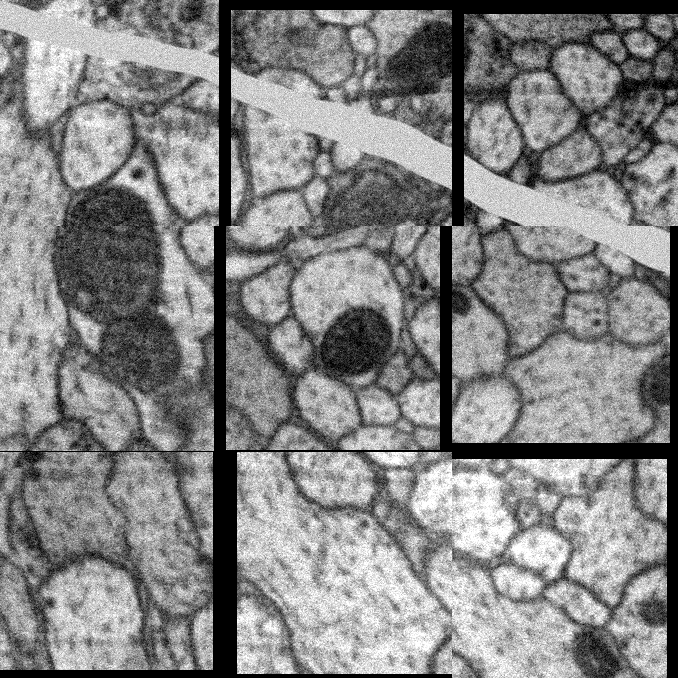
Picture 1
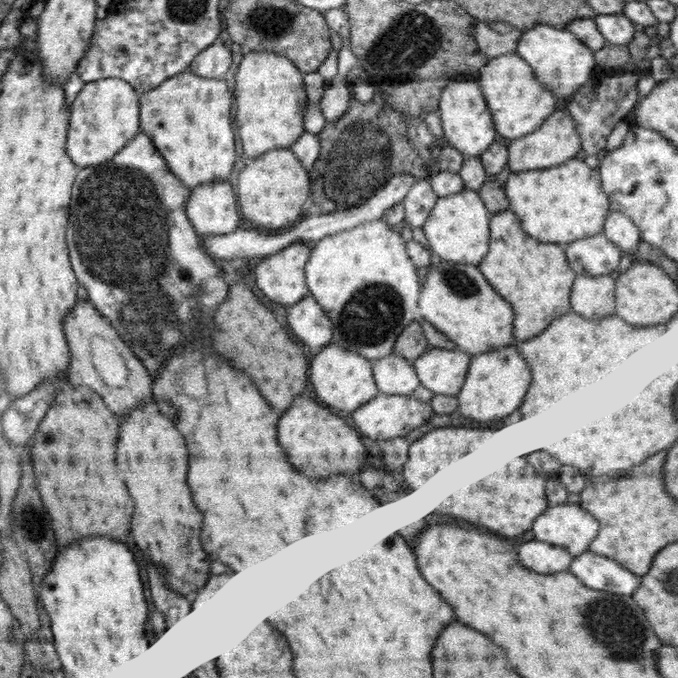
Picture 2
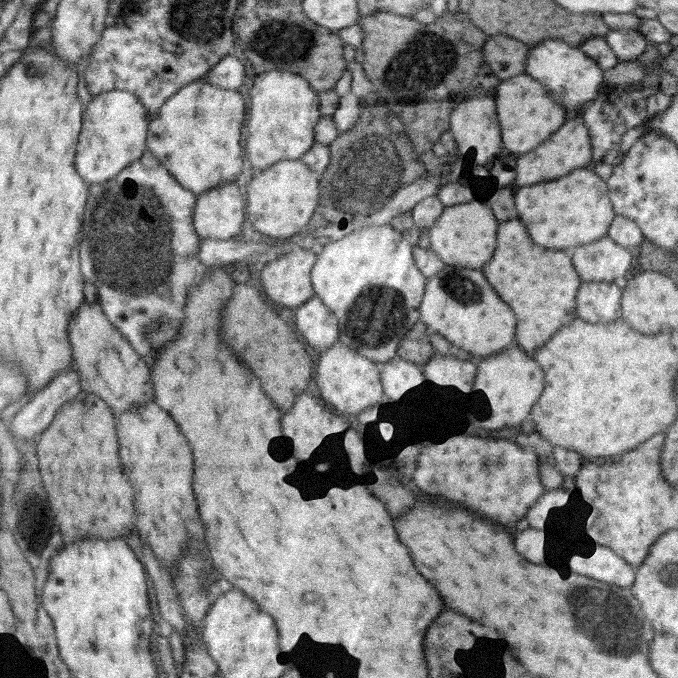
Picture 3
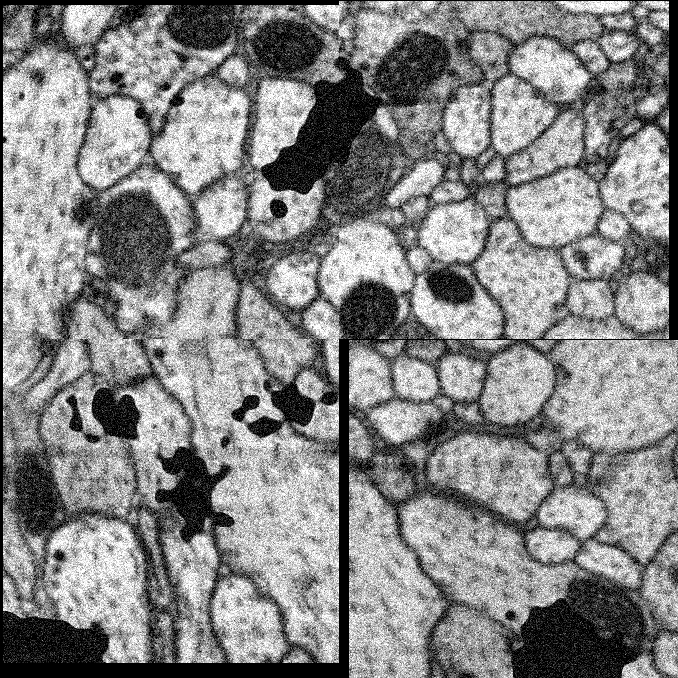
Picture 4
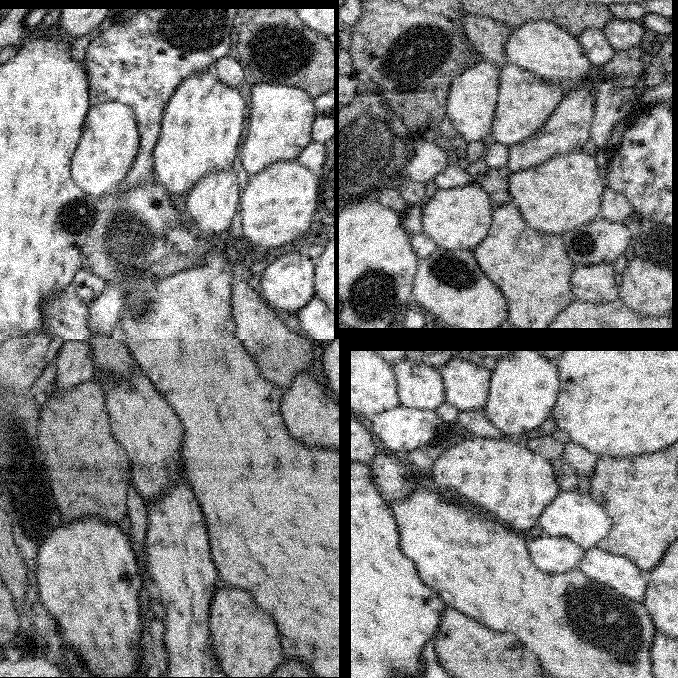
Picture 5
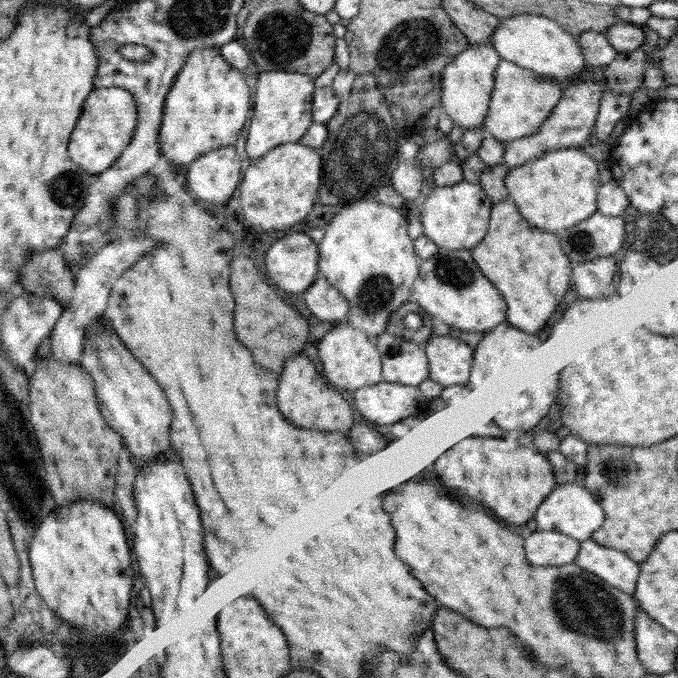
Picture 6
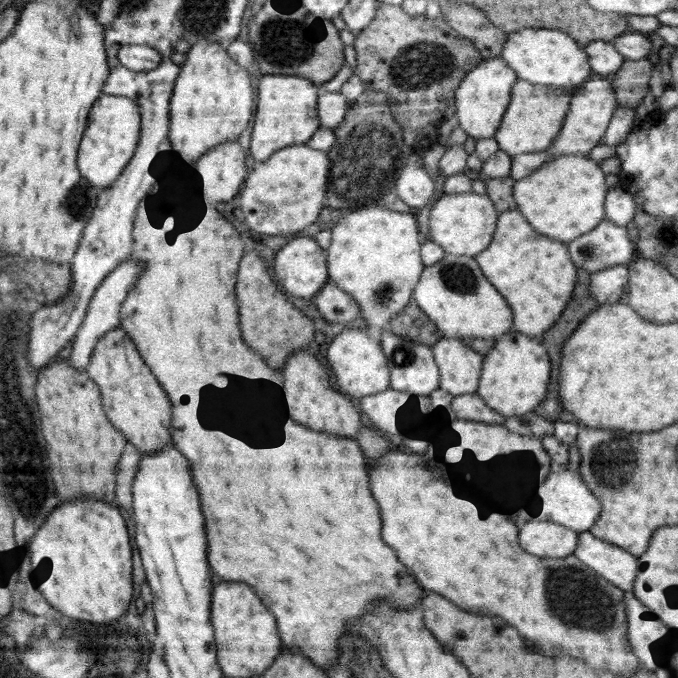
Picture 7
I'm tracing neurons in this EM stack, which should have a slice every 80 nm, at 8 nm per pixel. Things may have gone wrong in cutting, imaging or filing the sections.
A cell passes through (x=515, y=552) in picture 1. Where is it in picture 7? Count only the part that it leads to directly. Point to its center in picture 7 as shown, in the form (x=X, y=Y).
(x=564, y=499)

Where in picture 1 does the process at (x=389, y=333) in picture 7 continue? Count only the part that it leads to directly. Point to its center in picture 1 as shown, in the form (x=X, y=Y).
(x=377, y=406)

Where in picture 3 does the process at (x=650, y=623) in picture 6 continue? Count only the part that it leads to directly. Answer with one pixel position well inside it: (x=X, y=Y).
(x=670, y=659)

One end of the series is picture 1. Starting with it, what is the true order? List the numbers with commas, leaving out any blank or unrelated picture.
1, 2, 3, 4, 5, 6, 7

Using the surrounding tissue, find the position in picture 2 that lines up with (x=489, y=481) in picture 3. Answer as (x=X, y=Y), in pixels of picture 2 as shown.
(x=496, y=492)

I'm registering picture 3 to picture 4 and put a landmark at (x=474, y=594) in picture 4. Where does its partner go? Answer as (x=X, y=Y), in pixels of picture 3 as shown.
(x=465, y=593)

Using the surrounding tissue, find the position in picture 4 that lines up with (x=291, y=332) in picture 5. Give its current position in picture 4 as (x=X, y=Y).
(x=298, y=327)

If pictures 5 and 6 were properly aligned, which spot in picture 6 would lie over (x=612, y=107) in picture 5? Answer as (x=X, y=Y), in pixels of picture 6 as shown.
(x=611, y=109)

